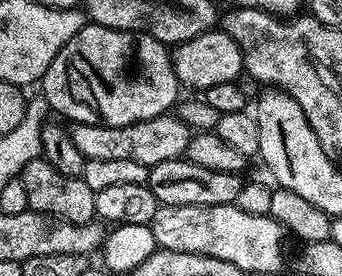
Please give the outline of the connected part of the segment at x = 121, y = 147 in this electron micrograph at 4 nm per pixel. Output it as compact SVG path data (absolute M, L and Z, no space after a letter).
M172 112L125 126L77 122L71 127L71 131L74 144L78 144L78 152L82 152L85 160L138 160L138 164L149 168L166 160L185 157L194 135L194 130Z

